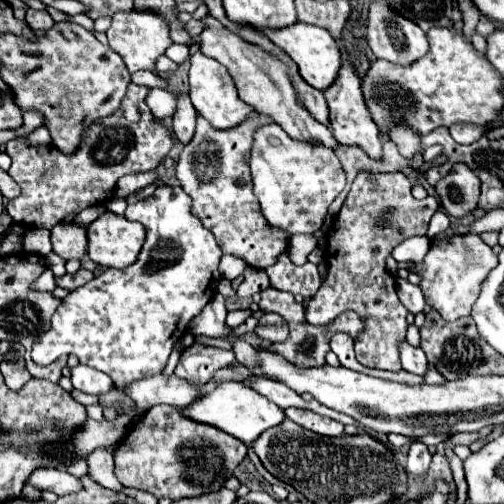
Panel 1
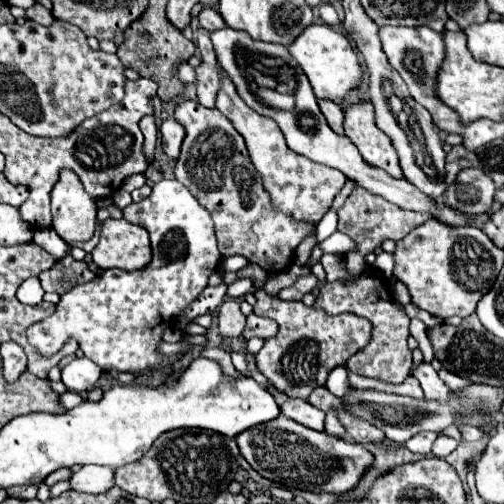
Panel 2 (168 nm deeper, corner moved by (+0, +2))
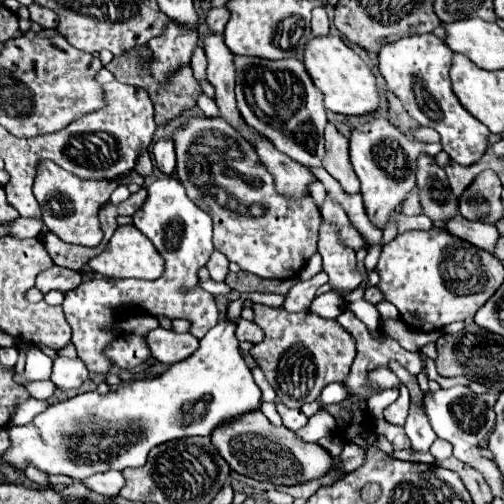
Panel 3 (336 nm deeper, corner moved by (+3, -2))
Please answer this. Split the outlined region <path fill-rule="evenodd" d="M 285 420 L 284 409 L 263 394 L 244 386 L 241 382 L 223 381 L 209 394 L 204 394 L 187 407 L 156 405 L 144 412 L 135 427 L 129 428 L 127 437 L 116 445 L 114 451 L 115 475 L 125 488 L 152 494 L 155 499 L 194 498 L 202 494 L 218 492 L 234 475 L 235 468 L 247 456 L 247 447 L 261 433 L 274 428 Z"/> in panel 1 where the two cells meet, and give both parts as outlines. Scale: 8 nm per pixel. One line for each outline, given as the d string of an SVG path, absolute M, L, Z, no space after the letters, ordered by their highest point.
M223 381L209 394L204 394L193 401L190 406L180 407L181 415L194 422L216 426L218 430L234 436L240 442L244 442L247 447L260 436L261 433L274 428L285 420L284 409L263 394L252 390L250 386L244 386L241 382Z
M156 405L144 412L143 418L135 427L129 428L127 437L113 449L114 472L123 487L147 492L158 500L170 498L175 501L180 498L194 498L224 488L228 478L234 475L235 468L247 456L247 449L244 442L218 430L216 426L185 418L178 407Z

